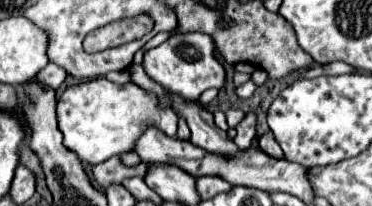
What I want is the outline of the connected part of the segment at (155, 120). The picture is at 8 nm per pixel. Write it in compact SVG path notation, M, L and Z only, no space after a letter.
M105 77L67 87L57 103L57 121L63 133L63 145L75 151L83 163L103 163L113 155L123 155L135 149L135 141L147 125L157 125L167 137L175 137L177 113L159 105L155 93L137 87L135 83L111 83Z

